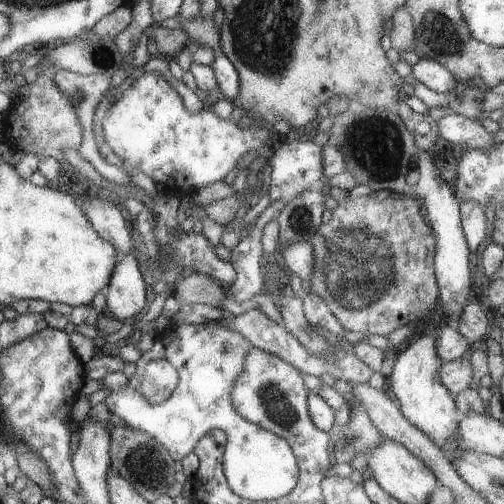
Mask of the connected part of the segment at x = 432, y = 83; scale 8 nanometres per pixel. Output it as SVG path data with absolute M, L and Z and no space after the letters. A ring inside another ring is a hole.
M420 57L413 67L412 81L421 82L435 92L449 92L457 88L457 77L443 64L429 58Z

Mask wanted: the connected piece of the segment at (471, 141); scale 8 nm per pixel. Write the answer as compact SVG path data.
M457 113L439 118L436 122L438 135L446 142L461 144L464 148L487 150L497 144L477 119L470 119Z

